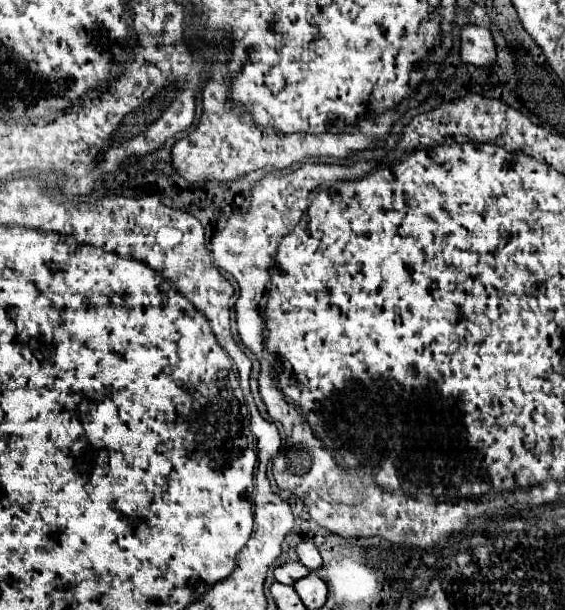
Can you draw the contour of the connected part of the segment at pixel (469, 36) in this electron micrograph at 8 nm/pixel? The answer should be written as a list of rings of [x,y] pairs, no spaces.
[[[465,25],[461,29],[461,61],[475,67],[493,67],[497,59],[497,45],[485,27]]]

